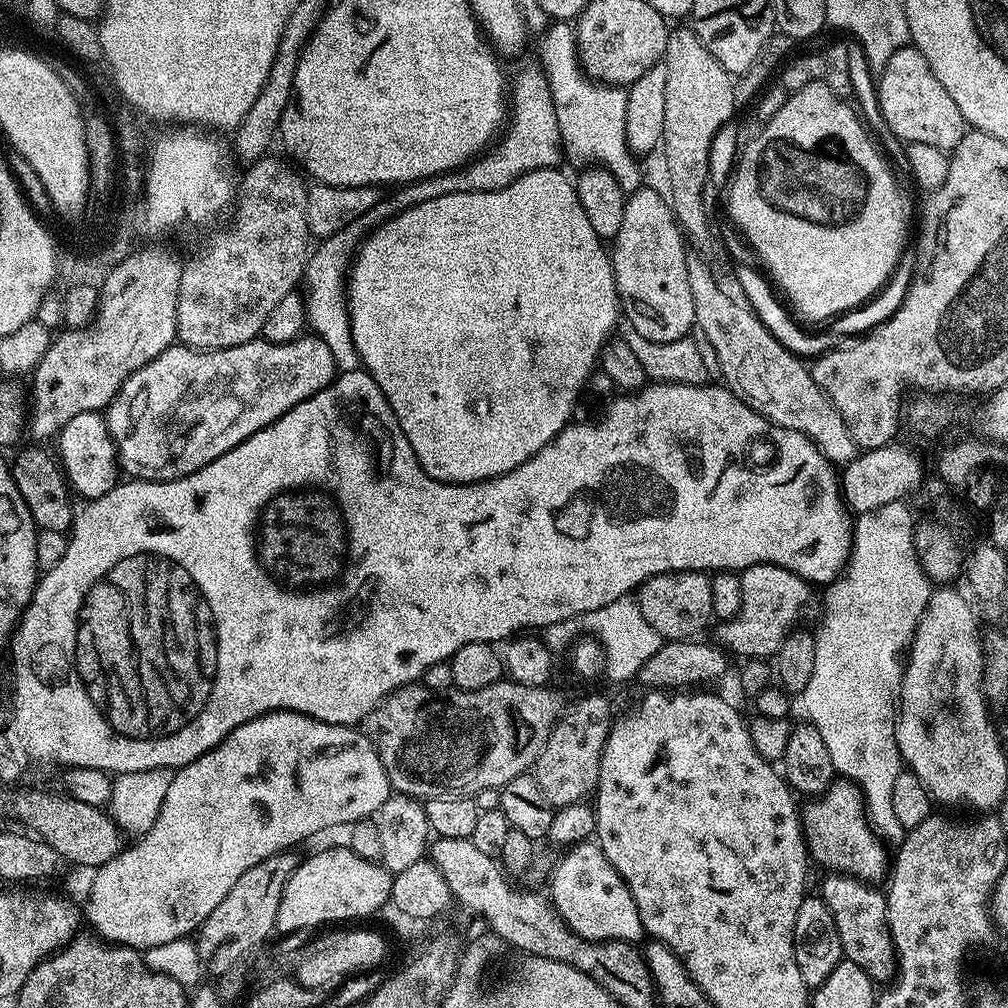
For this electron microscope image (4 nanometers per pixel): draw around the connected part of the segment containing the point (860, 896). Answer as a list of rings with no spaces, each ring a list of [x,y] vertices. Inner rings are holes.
[[[843,872],[825,875],[818,894],[830,906],[834,914],[834,926],[838,926],[838,938],[842,942],[844,959],[862,966],[873,982],[891,981],[896,974],[896,947],[888,929],[888,897],[879,887],[849,876]]]

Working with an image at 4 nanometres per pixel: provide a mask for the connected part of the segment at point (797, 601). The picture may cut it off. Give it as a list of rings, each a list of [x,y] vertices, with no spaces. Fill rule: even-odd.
[[[755,564],[743,569],[739,573],[740,585],[742,586],[742,606],[736,616],[731,617],[727,622],[720,622],[715,625],[715,639],[729,653],[744,656],[743,658],[772,658],[782,646],[789,632],[793,631],[796,615],[804,608],[808,600],[809,581],[792,572],[789,568],[783,568],[777,564]]]

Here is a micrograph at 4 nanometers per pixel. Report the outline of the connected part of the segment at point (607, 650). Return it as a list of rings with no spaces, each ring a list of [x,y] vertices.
[[[631,595],[610,602],[610,606],[602,606],[593,612],[575,616],[573,620],[554,622],[543,628],[542,639],[544,645],[553,654],[560,654],[560,651],[564,647],[565,651],[581,633],[595,638],[600,647],[604,649],[606,676],[609,676],[616,684],[624,684],[627,680],[635,681],[638,670],[642,670],[642,666],[646,666],[646,662],[650,662],[650,658],[657,653],[662,643],[658,630],[654,630],[654,626],[650,626],[650,622],[646,622],[646,617],[642,615],[640,609],[640,603]]]

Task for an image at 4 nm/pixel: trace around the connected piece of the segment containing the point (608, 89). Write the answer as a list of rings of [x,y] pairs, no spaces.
[[[568,22],[549,23],[542,33],[539,63],[549,83],[550,95],[554,102],[555,117],[561,135],[561,146],[567,163],[579,166],[599,166],[605,168],[619,182],[625,193],[631,194],[641,187],[640,164],[633,151],[628,148],[626,138],[627,91],[614,84],[601,84],[592,79],[580,63],[580,54],[576,51],[576,29]]]

